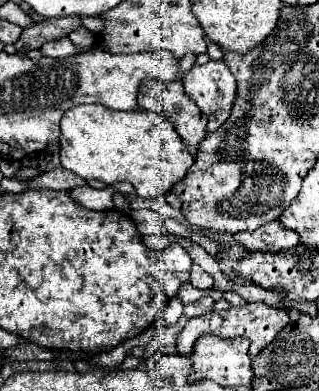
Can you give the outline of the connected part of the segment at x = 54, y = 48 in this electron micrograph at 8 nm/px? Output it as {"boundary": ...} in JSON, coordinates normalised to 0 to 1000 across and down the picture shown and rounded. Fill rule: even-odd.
{"boundary":[[[194,95],[194,100],[169,100],[157,110],[138,110],[132,136],[150,146],[219,146],[219,141],[251,136],[251,125],[213,95]]]}

